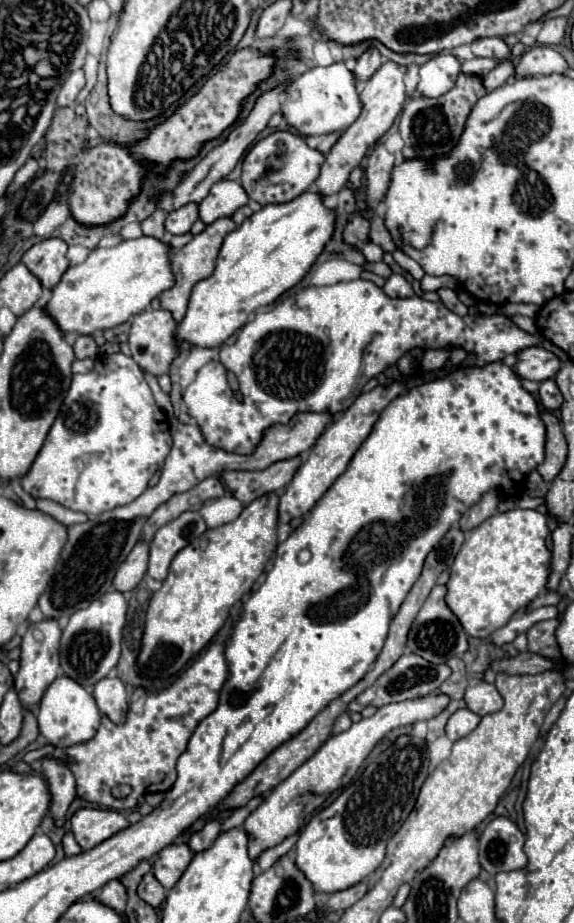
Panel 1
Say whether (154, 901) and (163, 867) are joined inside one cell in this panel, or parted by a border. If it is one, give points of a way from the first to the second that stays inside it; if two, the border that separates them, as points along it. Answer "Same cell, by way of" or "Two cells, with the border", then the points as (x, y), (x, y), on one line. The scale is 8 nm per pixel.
Two cells, with the border (151, 871), (153, 871), (156, 880), (160, 882), (160, 884), (165, 889), (168, 890)

